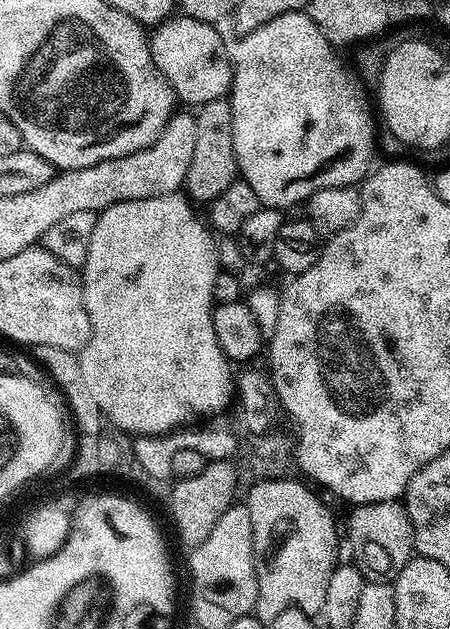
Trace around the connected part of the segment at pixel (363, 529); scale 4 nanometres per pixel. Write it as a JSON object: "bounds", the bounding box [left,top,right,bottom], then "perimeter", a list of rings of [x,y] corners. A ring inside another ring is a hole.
{"bounds":[348,500,414,582],"perimeter":[[[387,500],[386,502],[370,502],[369,504],[358,504],[351,509],[348,516],[348,544],[352,547],[351,559],[368,582],[392,582],[396,576],[405,568],[408,561],[413,559],[414,549],[412,547],[412,523],[403,503]]]}

